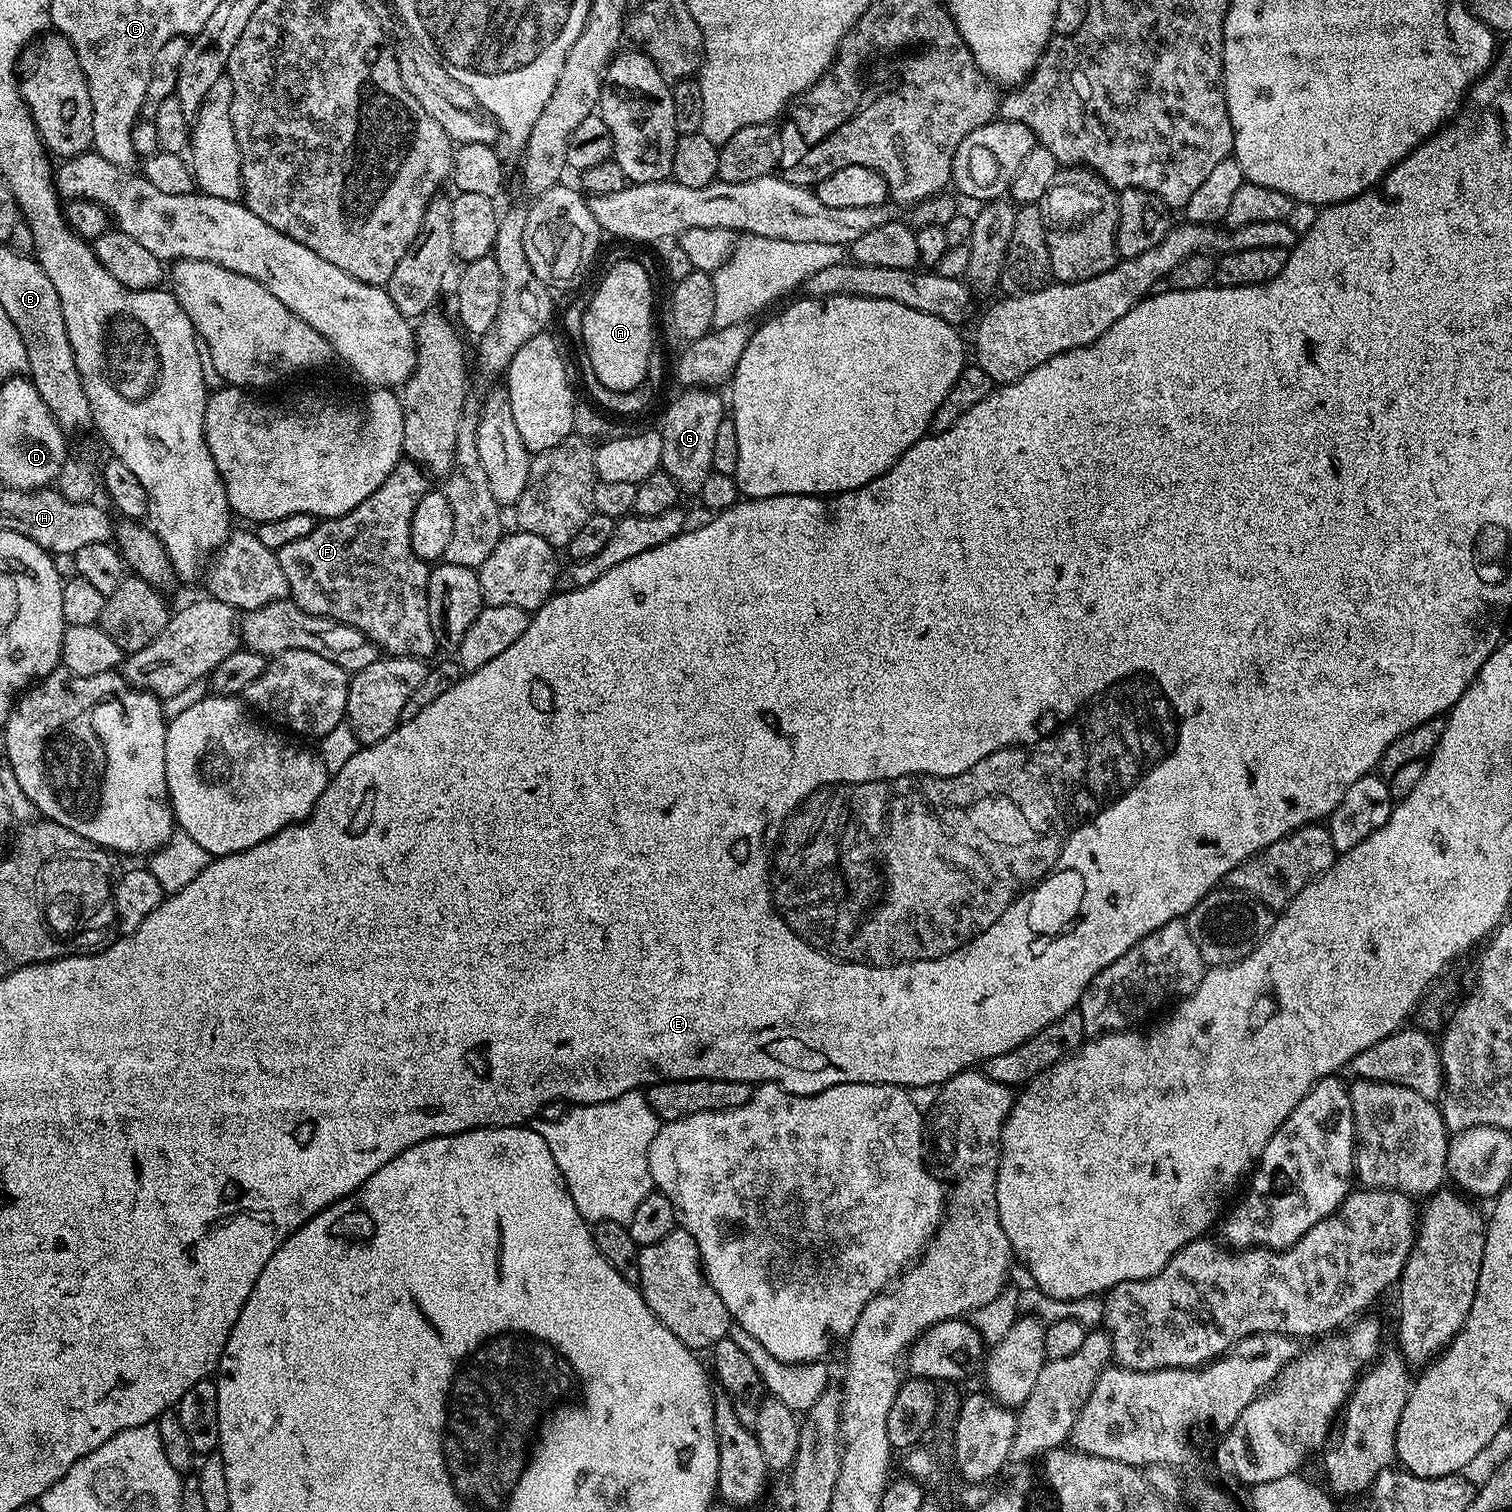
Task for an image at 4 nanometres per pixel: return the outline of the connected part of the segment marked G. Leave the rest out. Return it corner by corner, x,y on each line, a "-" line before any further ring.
695,386
684,390
684,393
664,412
664,425
658,428
662,438
662,458
660,468
680,488
681,493
698,494
706,478
713,472
714,437
718,426
726,419
726,400
719,396
719,391
712,388

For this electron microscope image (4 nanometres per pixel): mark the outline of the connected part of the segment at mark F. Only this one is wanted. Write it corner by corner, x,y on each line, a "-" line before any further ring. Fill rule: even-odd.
402,462
392,471
390,478
386,478
386,482
382,482
382,486
378,486
378,490
374,490
374,494
370,494
370,498
366,498
366,502
358,502
358,506
354,506
354,510
341,516
321,519
316,528
310,530
310,534
306,534
306,538
297,538
294,542
275,549
278,566
282,566
282,574
286,574
290,599
310,614
328,616
346,626
354,626
354,630
362,630
362,634
366,634
366,638
370,638
376,643
377,649
384,651
385,648
385,653
388,656
412,656
415,660
427,661
428,656
438,652
434,630
430,630
430,606
428,605
428,573
430,568
425,561
418,558
418,554
414,554
414,546
410,546
410,522
414,518
414,506
418,506
418,502
422,502
422,498
426,498
426,494
430,490
428,480
430,481
429,473
425,472
419,464

